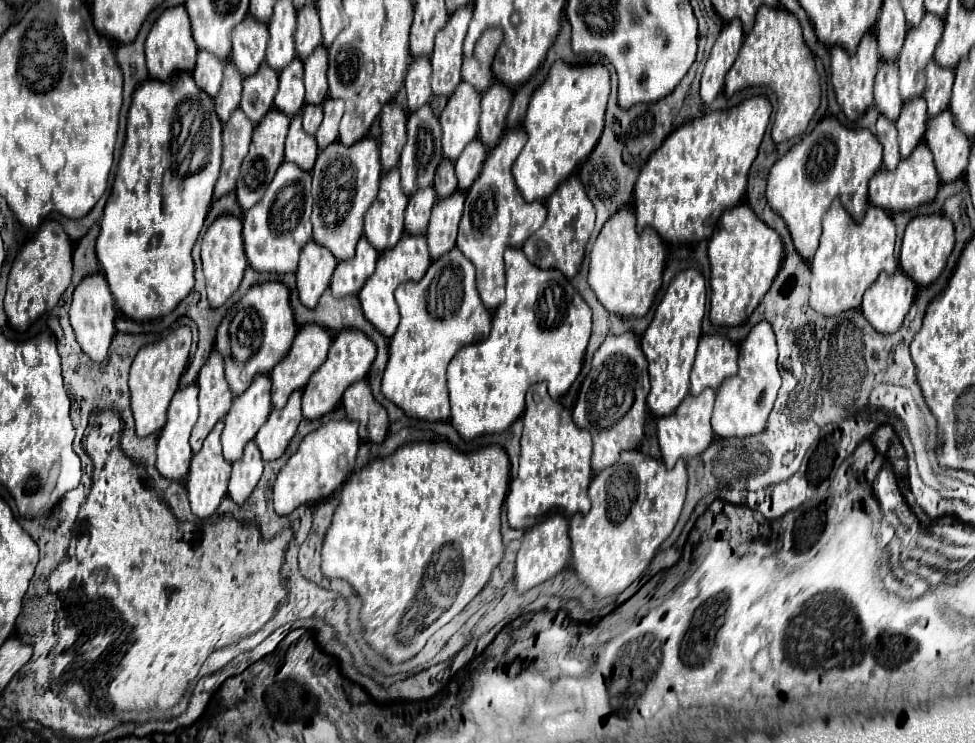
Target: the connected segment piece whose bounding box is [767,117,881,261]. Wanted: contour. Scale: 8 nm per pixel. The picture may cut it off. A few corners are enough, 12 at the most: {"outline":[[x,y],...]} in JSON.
{"outline":[[821,119],[775,161],[767,201],[805,261],[835,197],[867,209],[881,145]]}

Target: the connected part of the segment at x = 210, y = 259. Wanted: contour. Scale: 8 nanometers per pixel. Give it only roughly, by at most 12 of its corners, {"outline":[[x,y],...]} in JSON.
{"outline":[[217,217],[201,261],[211,307],[239,287],[247,257],[241,219]]}

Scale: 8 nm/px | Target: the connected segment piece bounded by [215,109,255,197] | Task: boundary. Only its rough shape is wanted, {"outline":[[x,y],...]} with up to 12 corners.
{"outline":[[233,111],[223,127],[223,165],[215,197],[235,189],[253,121]]}

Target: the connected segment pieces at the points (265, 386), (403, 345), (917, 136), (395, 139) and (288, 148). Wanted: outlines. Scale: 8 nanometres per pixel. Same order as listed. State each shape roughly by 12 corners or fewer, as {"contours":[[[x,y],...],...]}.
{"contours":[[[255,377],[223,423],[223,455],[237,461],[271,413],[271,381]],[[455,247],[397,287],[381,391],[449,419],[445,369],[489,337],[473,263]],[[923,97],[903,103],[895,121],[903,159],[923,141]],[[395,101],[381,111],[381,165],[397,167],[407,113]],[[301,115],[291,119],[285,161],[311,171],[317,141],[301,127]]]}

